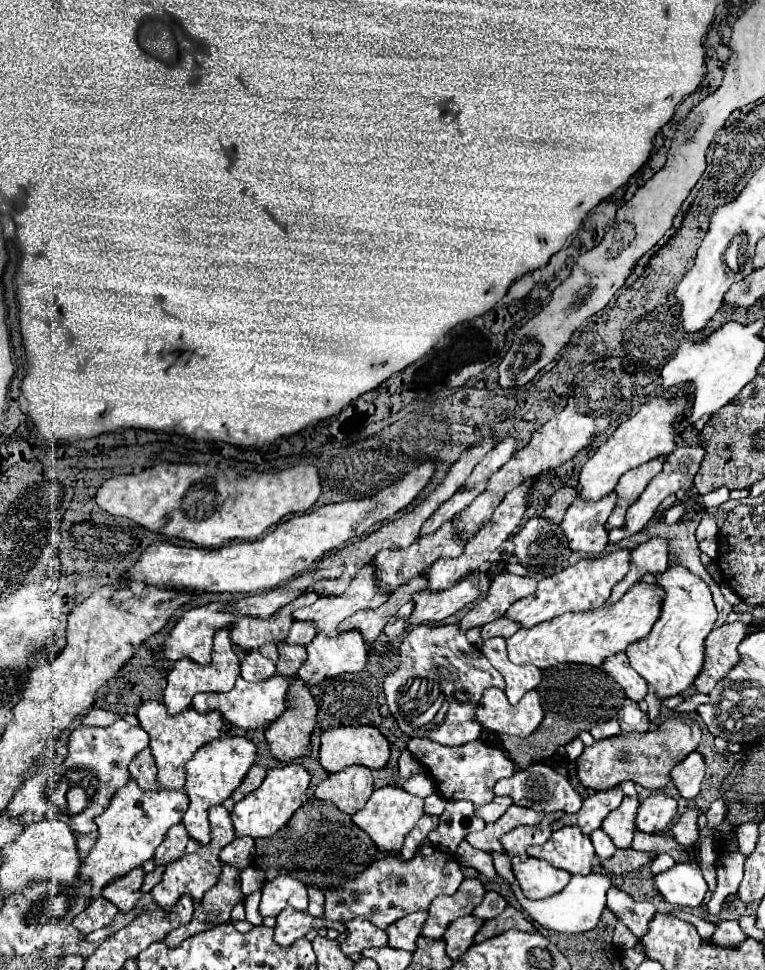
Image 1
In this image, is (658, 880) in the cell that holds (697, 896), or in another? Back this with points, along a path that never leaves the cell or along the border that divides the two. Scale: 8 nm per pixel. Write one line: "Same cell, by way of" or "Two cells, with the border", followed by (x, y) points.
Same cell, by way of (690, 881)

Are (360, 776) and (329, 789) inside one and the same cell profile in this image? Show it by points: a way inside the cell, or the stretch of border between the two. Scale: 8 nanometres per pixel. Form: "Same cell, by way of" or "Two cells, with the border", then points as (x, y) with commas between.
Same cell, by way of (354, 793)

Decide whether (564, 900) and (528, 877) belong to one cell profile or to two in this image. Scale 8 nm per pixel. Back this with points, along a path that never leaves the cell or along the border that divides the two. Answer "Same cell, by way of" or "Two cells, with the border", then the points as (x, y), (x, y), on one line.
Two cells, with the border (512, 856), (511, 861), (515, 877), (517, 877), (525, 897), (529, 899), (541, 900), (556, 895), (569, 884), (572, 874)

